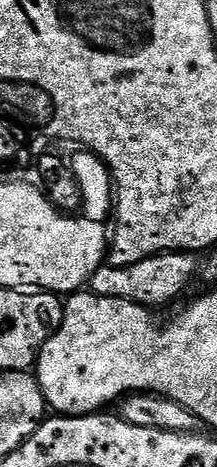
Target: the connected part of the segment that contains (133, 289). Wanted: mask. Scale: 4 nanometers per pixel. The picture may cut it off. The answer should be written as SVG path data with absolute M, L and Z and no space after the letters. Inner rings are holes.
M164 251L153 255L144 261L136 261L136 265L127 267L111 267L103 265L96 269L90 278L88 287L91 292L100 297L116 297L124 303L139 303L151 309L159 309L165 303L170 303L190 282L194 274L199 274L200 259L197 254L188 251Z

